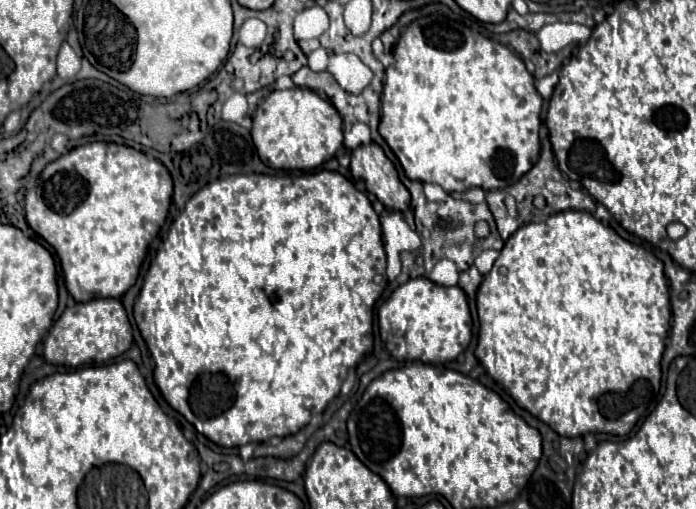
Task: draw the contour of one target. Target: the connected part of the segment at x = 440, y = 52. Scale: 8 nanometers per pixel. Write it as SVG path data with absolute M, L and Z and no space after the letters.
M428 14L428 16L416 18L414 22L410 22L402 30L392 54L394 54L394 62L386 68L386 80L384 80L384 92L382 92L384 94L384 98L382 98L382 120L380 120L378 130L380 130L382 138L386 140L386 144L390 146L390 150L396 154L398 162L404 168L404 174L410 180L438 184L448 194L464 192L472 186L478 186L478 188L484 188L484 190L498 190L498 188L508 188L510 184L520 180L538 162L538 154L540 154L538 130L540 130L542 96L536 92L534 78L530 76L530 72L526 70L522 60L518 60L518 56L514 56L514 52L510 52L510 48L502 46L500 42L492 42L492 40L480 36L480 34L474 34L464 24L454 22L444 14Z

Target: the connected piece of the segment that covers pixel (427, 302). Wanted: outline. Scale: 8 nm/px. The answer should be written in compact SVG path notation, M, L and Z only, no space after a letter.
M424 276L422 278L412 278L406 284L398 286L394 290L394 294L386 300L386 304L382 304L380 310L378 310L380 338L384 338L386 350L398 362L406 362L406 360L420 360L424 364L450 362L466 348L466 344L468 344L466 340L470 340L470 334L472 334L470 326L472 326L472 316L470 316L468 302L466 302L466 296L464 296L462 288L460 286L442 288L442 286L430 282Z

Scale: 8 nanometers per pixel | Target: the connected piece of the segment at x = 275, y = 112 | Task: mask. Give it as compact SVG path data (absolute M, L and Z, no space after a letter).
M290 88L290 90L274 90L254 112L252 116L252 142L258 150L260 160L274 168L274 170L314 170L326 160L334 156L334 152L342 146L342 118L336 112L336 108L318 98L312 90L308 88Z

